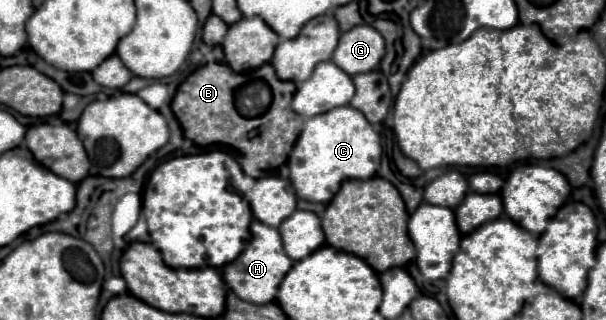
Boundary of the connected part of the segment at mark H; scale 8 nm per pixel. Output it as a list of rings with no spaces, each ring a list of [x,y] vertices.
[[[253,222],[251,224],[251,242],[247,244],[245,252],[235,262],[231,262],[223,268],[223,280],[245,302],[269,304],[275,300],[279,282],[283,280],[283,274],[287,274],[287,270],[293,264],[295,264],[295,260],[287,258],[287,254],[283,250],[279,230],[271,228],[263,222]]]

